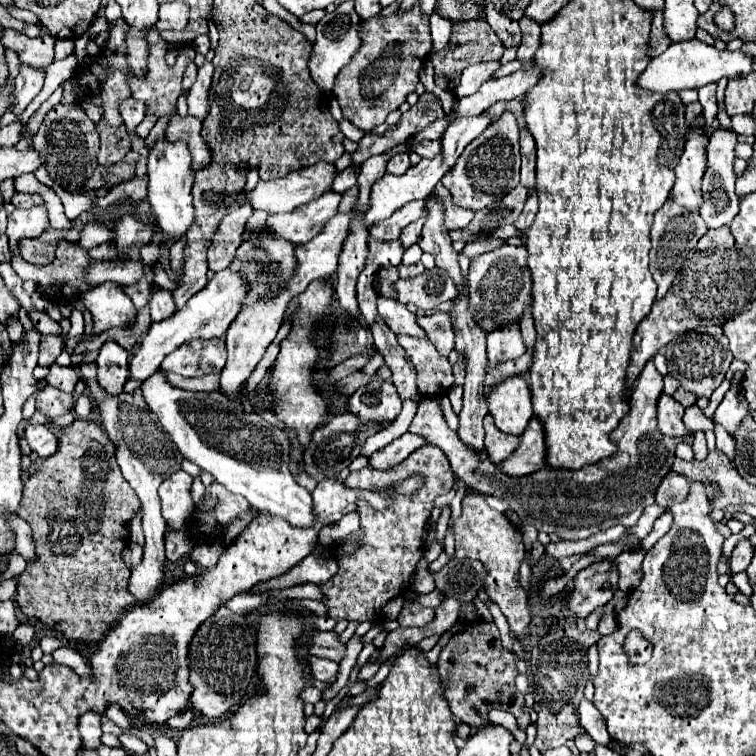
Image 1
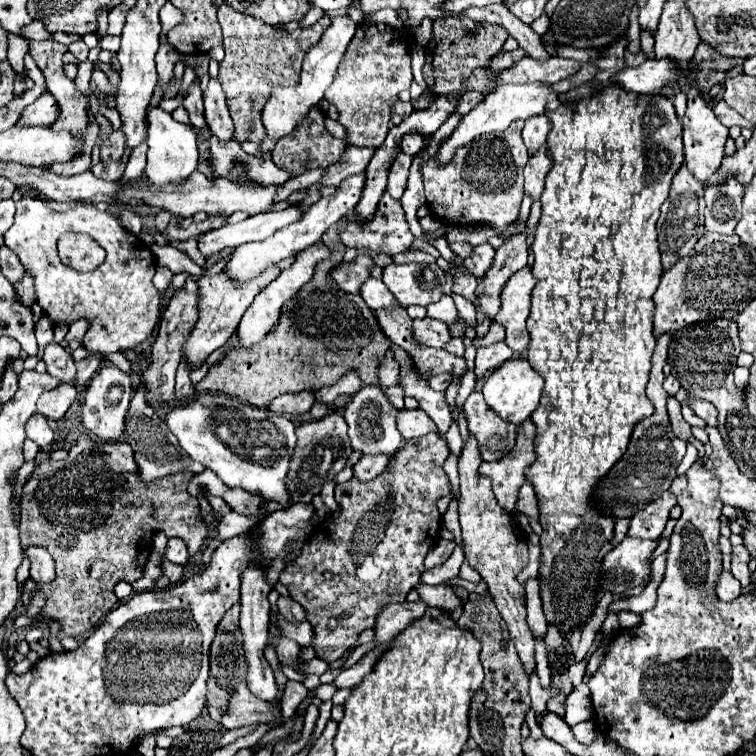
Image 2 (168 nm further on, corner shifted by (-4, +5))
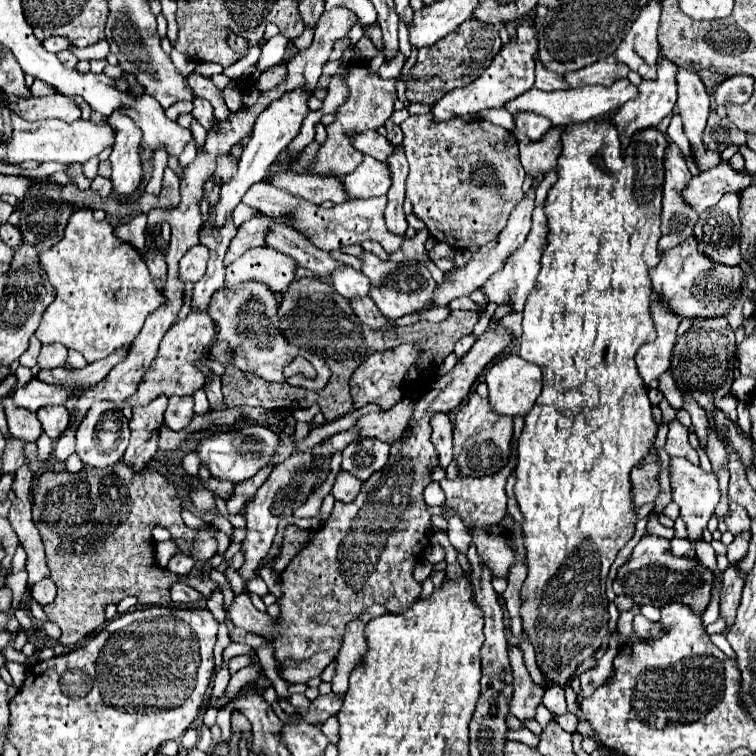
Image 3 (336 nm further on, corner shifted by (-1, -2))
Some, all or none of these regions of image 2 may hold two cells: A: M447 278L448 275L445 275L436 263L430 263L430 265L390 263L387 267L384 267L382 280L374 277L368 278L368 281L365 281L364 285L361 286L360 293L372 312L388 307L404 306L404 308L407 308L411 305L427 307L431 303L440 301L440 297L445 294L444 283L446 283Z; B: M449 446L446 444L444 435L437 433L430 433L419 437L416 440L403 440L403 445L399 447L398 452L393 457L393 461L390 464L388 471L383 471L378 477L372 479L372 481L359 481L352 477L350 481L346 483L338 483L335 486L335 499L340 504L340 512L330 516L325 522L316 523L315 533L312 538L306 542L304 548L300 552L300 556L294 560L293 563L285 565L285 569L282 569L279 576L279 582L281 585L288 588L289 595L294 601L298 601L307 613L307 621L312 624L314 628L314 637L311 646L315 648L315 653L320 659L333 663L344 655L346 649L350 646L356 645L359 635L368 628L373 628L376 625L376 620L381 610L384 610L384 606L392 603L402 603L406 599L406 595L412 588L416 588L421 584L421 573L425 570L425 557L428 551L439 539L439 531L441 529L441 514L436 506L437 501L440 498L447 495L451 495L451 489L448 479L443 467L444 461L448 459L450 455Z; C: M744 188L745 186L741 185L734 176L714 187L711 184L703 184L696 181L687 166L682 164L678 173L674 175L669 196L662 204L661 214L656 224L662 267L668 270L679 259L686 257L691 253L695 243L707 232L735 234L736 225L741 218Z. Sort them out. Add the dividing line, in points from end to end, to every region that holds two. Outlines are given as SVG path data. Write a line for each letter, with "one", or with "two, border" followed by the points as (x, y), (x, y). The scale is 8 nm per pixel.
A: two, border (381, 280), (391, 293), (400, 306)
B: one
C: two, border (705, 184), (703, 187), (704, 225), (707, 231)

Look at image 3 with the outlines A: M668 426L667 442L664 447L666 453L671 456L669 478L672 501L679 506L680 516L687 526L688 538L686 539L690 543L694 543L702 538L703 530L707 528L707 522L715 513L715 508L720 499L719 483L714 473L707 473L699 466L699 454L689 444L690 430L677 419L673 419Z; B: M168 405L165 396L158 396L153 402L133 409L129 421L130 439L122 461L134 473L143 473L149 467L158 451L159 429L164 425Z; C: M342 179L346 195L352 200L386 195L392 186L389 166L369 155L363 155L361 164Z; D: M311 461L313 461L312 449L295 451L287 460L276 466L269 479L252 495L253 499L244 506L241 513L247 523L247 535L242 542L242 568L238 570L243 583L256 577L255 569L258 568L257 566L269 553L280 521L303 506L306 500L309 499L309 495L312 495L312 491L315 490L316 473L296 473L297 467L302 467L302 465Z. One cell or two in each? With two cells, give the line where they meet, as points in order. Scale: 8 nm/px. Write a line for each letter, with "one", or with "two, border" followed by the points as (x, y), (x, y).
A: two, border (671, 456), (686, 457), (698, 465)
B: one
C: one
D: one

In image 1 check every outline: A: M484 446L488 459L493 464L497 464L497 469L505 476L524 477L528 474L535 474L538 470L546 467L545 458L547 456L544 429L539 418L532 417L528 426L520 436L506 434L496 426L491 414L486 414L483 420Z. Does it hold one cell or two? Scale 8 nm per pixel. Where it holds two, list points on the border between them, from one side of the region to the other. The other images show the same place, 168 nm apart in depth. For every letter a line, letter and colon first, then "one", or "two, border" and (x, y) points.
A: two, border (519, 437), (517, 446), (497, 464)

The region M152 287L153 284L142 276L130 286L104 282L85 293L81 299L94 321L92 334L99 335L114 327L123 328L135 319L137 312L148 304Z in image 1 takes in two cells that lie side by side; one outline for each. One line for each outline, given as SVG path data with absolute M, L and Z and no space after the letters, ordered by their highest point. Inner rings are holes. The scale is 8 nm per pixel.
M143 276L134 284L129 285L121 285L121 289L125 292L130 300L132 300L133 306L135 308L135 312L139 312L148 304L150 296L150 290L152 289L153 284L150 284L146 278Z
M104 282L81 297L92 315L92 334L100 334L110 328L124 327L135 319L137 312L130 297L116 282Z

